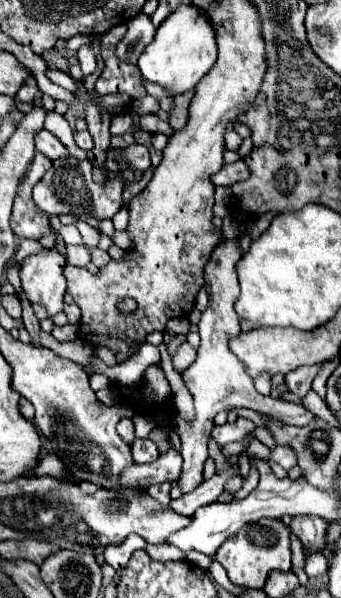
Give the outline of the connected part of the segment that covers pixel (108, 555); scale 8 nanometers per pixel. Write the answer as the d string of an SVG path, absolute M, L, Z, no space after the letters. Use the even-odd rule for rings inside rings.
M130 535L132 539L126 539L120 545L108 545L103 552L104 559L108 565L112 565L116 571L124 569L124 565L128 563L130 555L136 551L136 549L146 549L146 541L142 537L136 537L136 535Z

